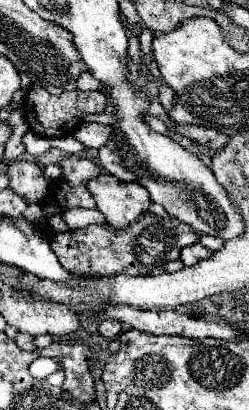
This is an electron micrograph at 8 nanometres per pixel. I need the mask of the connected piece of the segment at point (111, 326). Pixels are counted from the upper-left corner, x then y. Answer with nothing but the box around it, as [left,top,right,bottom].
[98,320,122,340]

